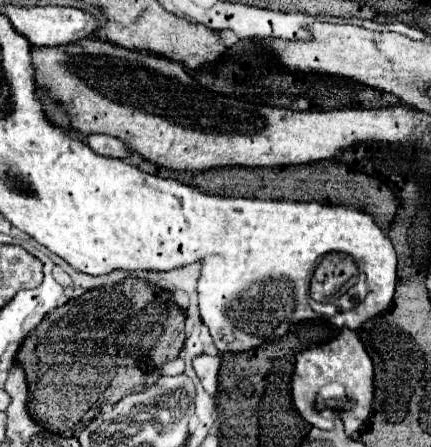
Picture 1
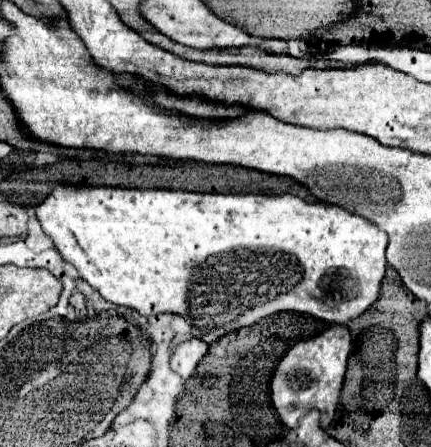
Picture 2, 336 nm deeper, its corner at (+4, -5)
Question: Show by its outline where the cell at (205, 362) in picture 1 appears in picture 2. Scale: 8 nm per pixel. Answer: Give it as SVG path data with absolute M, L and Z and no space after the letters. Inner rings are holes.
M189 339L181 345L177 345L173 357L171 357L171 369L179 373L183 379L189 379L195 373L195 367L207 353L209 345L201 339Z

